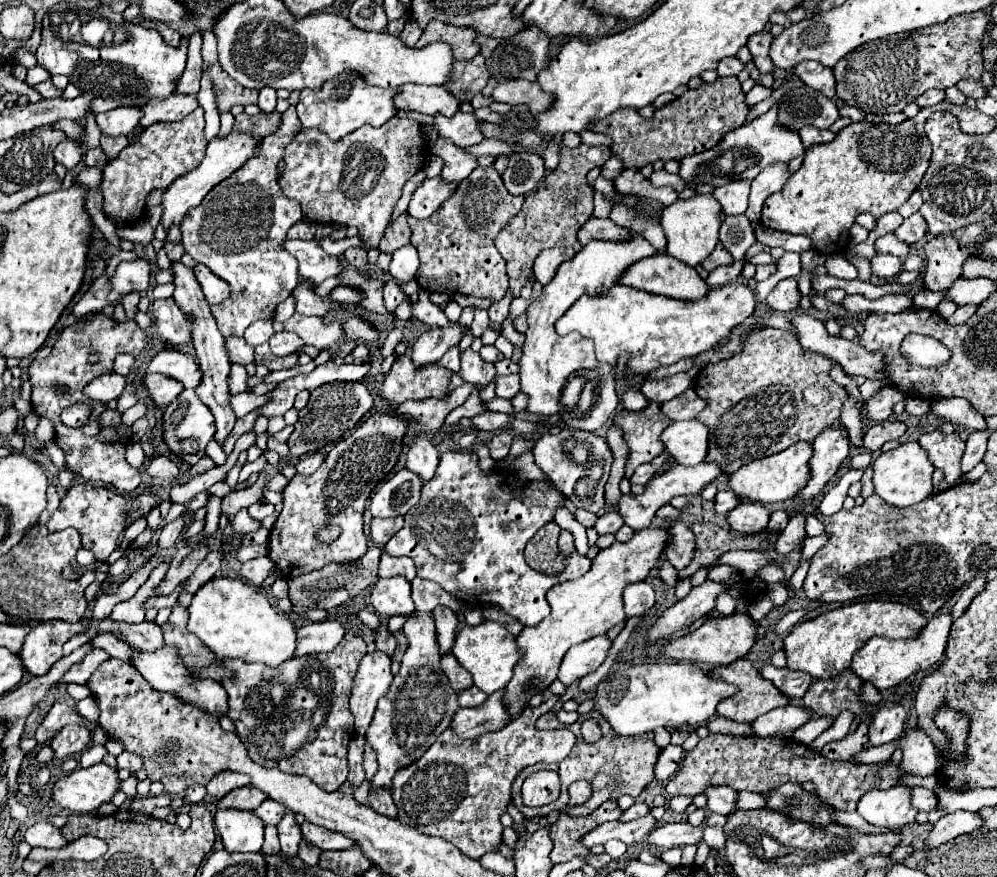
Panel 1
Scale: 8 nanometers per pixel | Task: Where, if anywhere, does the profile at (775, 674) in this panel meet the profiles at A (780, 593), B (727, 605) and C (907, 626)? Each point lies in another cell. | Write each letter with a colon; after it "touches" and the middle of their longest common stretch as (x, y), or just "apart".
A: apart
B: apart
C: touches (800, 671)

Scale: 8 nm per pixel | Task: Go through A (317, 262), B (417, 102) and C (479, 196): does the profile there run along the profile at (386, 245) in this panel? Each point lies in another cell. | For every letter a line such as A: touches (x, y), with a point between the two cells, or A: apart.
A: apart
B: apart
C: touches (409, 228)

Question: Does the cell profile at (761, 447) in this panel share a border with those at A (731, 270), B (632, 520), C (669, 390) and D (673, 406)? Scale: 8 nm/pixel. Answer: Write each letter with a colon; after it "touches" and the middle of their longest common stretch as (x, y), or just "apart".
A: apart
B: touches (714, 463)
C: touches (695, 379)
D: touches (701, 398)

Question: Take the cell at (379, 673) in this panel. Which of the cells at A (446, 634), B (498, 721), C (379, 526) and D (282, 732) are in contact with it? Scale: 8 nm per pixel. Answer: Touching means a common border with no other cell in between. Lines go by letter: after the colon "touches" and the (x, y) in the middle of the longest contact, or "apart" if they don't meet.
A: apart
B: apart
C: apart
D: touches (350, 694)

